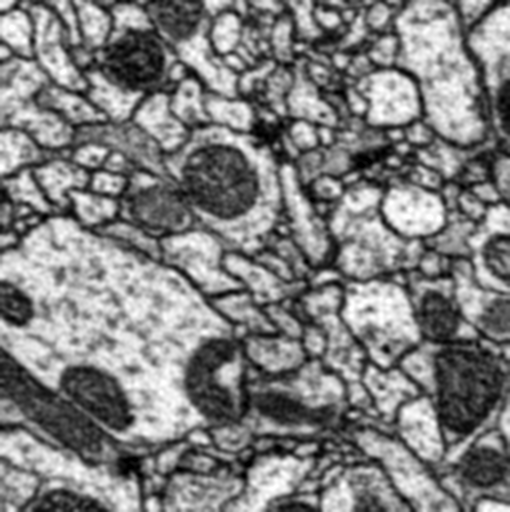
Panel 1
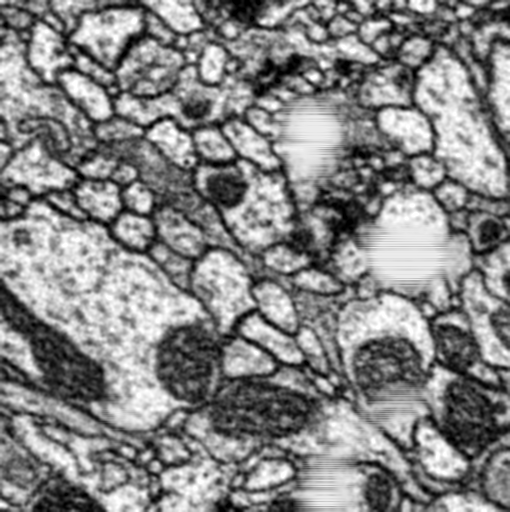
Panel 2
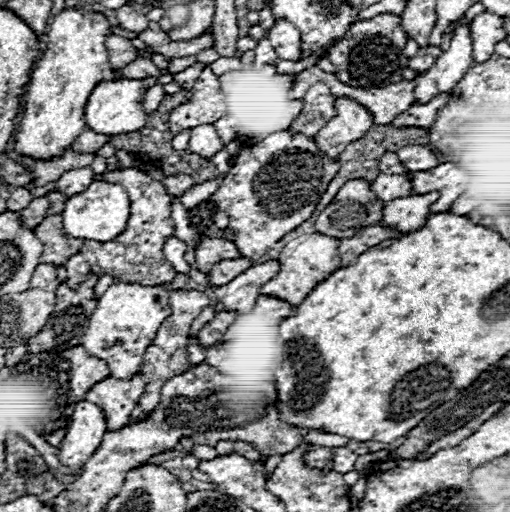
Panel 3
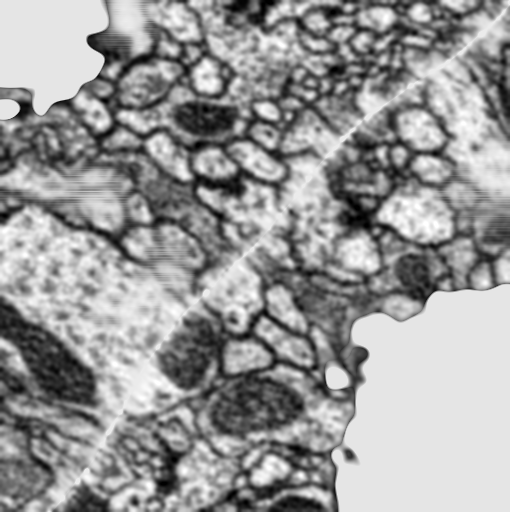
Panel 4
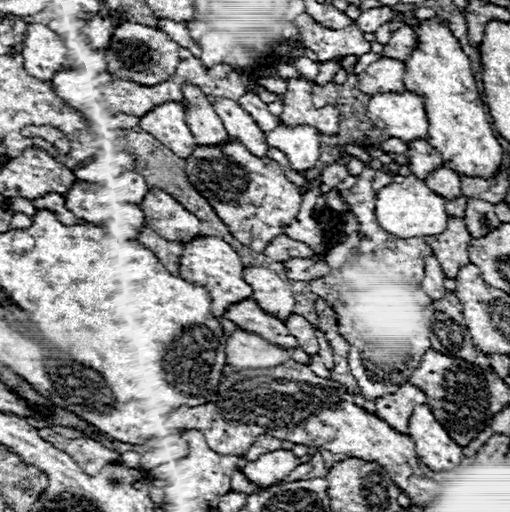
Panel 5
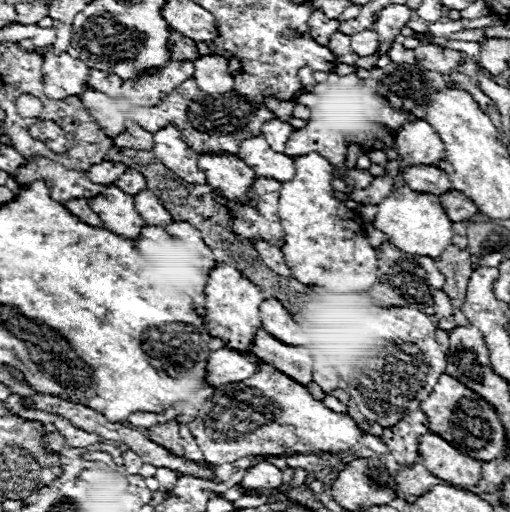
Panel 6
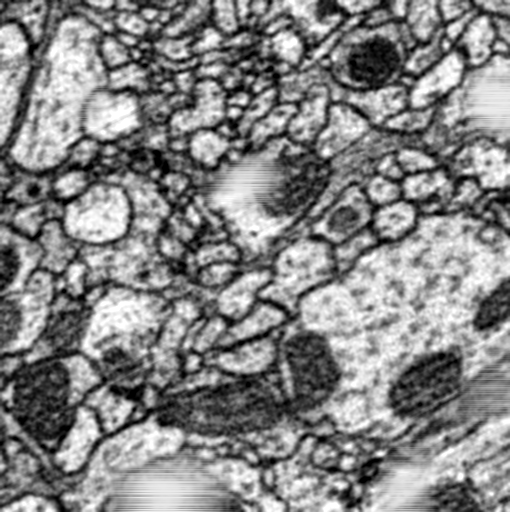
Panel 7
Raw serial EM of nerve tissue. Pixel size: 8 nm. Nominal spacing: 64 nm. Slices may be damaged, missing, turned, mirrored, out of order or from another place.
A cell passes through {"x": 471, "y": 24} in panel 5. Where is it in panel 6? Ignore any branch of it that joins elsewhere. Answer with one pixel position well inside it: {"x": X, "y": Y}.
{"x": 494, "y": 53}

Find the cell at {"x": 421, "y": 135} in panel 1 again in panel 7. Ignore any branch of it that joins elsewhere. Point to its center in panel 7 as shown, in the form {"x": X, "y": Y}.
{"x": 84, "y": 151}

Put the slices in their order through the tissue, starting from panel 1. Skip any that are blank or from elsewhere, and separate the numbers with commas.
1, 3, 7, 5, 2, 4, 6

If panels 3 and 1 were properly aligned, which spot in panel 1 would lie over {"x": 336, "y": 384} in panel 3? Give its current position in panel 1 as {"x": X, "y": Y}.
{"x": 173, "y": 384}

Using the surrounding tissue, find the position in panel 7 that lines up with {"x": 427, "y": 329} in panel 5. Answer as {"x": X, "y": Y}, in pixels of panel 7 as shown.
{"x": 80, "y": 337}

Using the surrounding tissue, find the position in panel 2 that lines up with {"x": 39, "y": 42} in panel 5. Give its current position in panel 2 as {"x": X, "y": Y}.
{"x": 36, "y": 35}

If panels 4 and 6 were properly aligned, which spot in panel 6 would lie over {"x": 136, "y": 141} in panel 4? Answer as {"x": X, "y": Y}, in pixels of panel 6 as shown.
{"x": 142, "y": 135}

